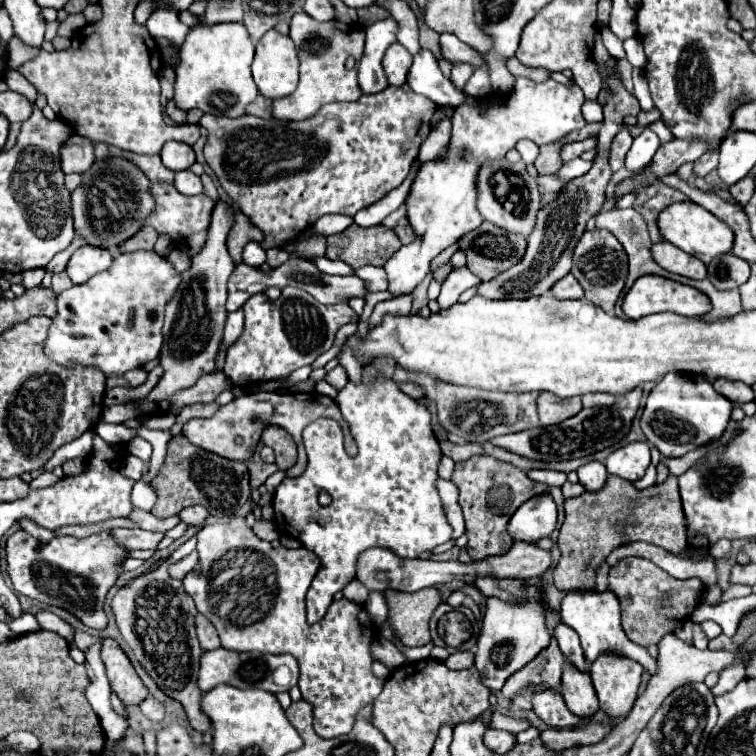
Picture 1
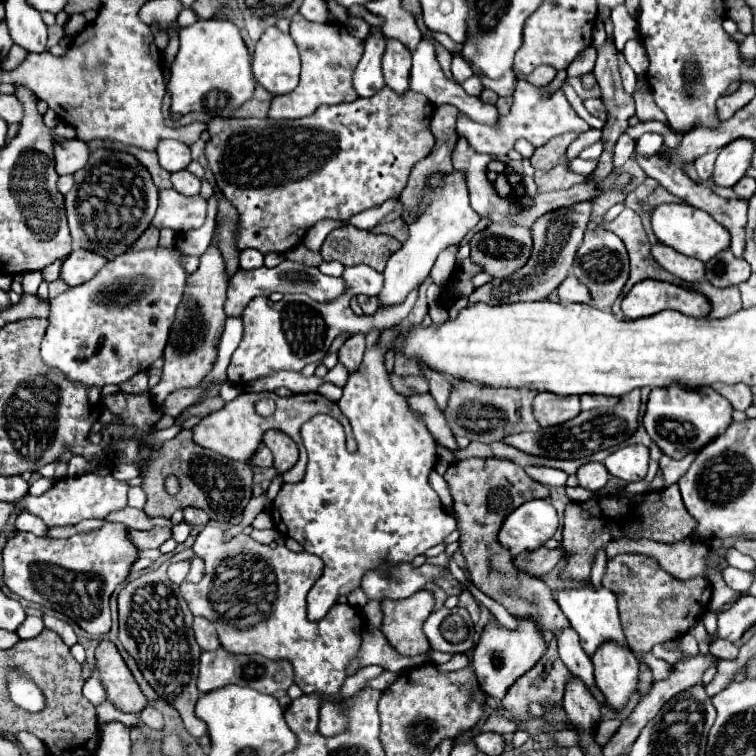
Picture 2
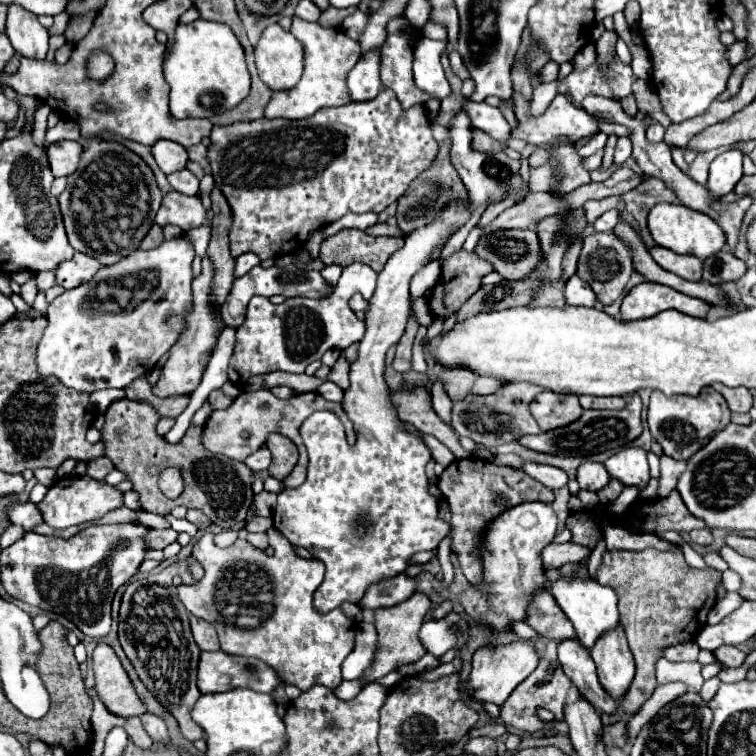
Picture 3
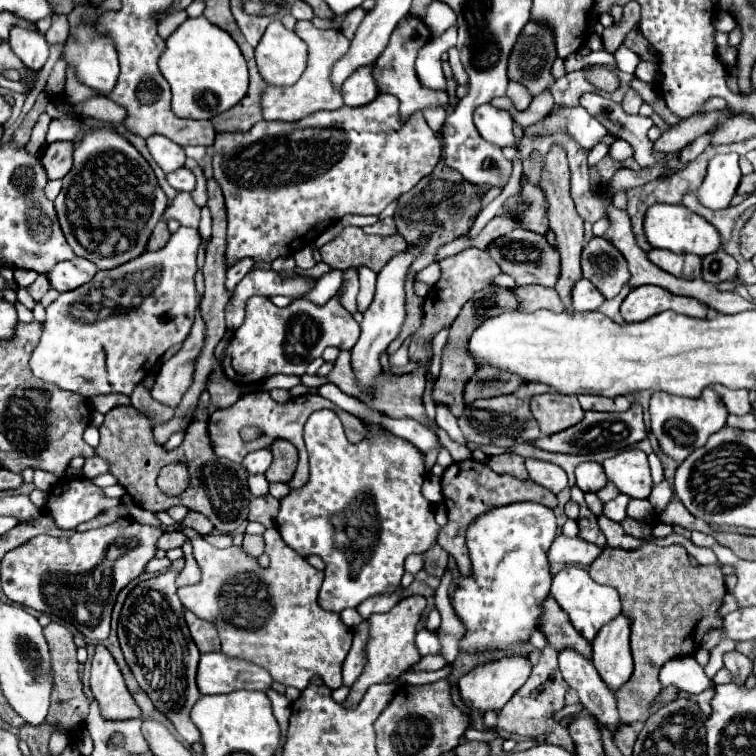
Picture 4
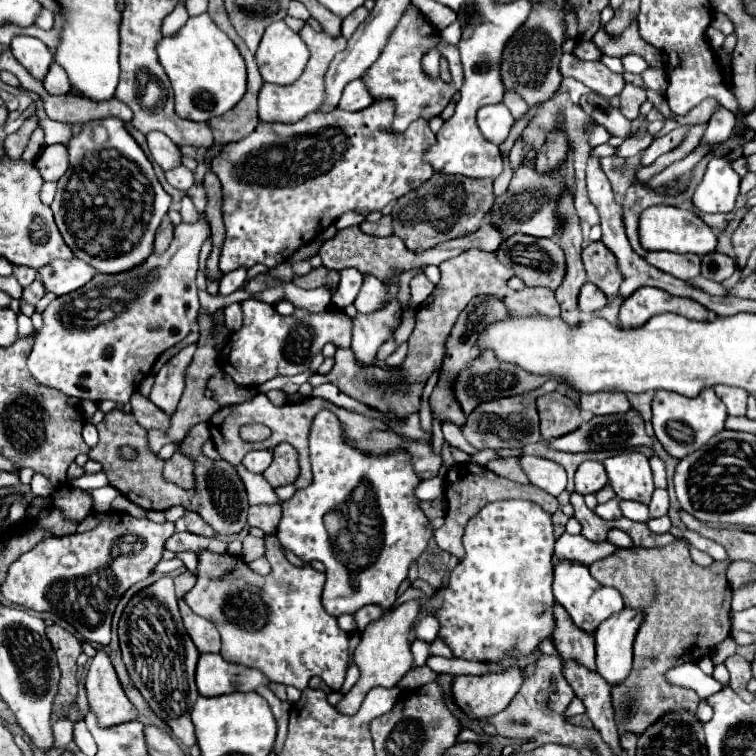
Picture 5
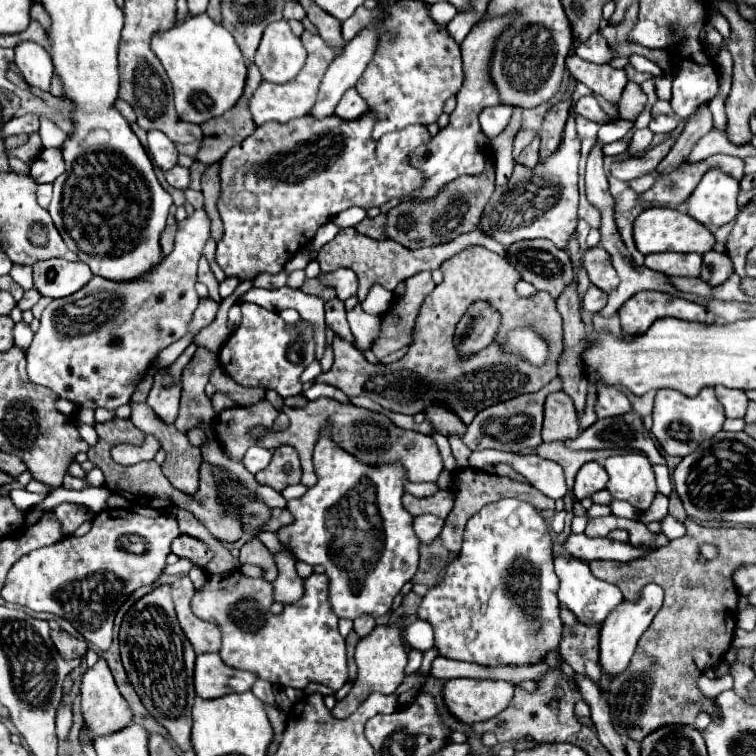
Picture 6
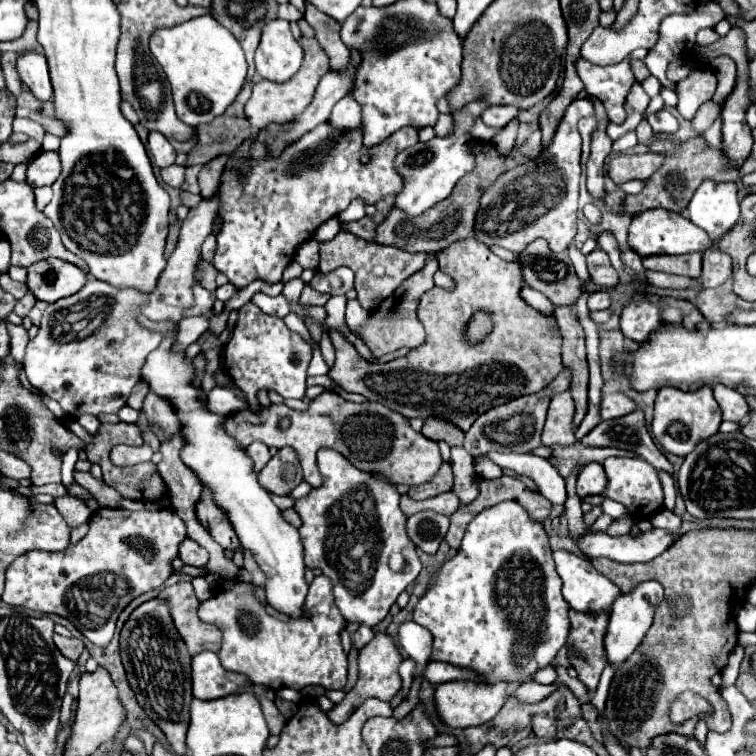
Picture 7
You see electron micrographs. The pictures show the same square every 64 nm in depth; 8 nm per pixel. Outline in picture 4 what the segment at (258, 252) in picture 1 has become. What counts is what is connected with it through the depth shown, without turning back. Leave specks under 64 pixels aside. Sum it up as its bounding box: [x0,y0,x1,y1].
[226,258,254,292]

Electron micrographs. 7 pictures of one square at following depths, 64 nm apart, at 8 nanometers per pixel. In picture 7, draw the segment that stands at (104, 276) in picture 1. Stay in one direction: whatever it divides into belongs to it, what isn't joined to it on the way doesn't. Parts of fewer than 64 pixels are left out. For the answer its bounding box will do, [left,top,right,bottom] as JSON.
[24,198,218,416]

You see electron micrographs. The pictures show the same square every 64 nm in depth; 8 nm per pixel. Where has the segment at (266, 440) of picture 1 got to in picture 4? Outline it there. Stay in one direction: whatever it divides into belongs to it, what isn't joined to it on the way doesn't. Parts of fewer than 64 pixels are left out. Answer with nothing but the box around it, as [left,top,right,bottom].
[266,440,298,482]

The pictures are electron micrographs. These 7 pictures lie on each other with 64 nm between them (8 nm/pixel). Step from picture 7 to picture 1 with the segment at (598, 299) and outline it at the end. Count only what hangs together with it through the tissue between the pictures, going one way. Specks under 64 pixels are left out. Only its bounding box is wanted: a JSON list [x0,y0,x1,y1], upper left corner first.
[550,274,584,300]

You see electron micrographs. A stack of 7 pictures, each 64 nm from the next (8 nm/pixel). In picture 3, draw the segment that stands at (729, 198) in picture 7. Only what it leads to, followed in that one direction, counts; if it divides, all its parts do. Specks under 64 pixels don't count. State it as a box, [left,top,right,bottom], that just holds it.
[708,148,744,200]

